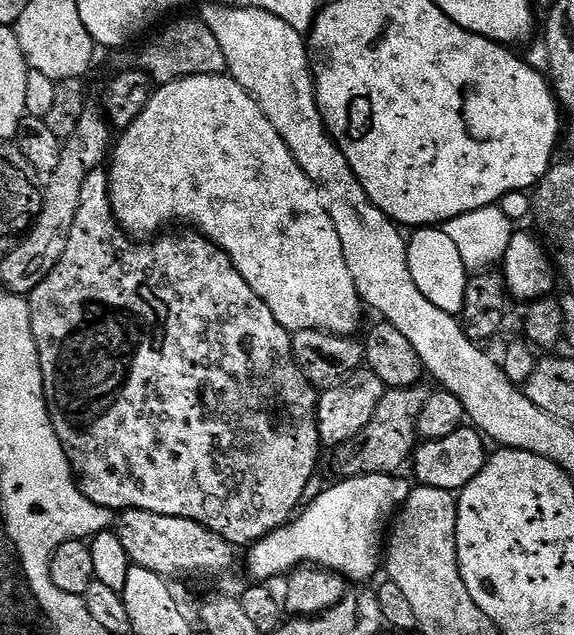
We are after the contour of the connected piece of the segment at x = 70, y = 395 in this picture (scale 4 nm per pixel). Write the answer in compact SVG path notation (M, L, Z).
M98 167L88 175L82 186L74 226L70 226L66 254L62 254L58 266L54 266L54 270L50 270L46 279L27 297L32 333L42 366L44 397L48 403L48 413L52 416L52 425L58 434L58 442L62 442L62 450L72 466L76 484L87 500L113 510L133 508L146 510L150 514L186 518L209 528L234 546L251 546L274 530L284 527L301 507L300 499L316 472L316 463L322 453L320 435L316 429L318 392L294 362L292 333L280 325L274 314L270 314L270 306L266 306L266 302L262 302L262 298L250 290L246 278L238 274L231 258L199 232L187 231L177 236L160 234L151 242L137 242L114 218L107 171Z

